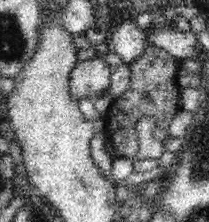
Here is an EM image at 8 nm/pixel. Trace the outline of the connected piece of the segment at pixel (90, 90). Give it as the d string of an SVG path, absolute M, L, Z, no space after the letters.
M103 58L78 61L70 74L70 91L76 99L92 99L98 92L106 91L110 86L110 67Z

